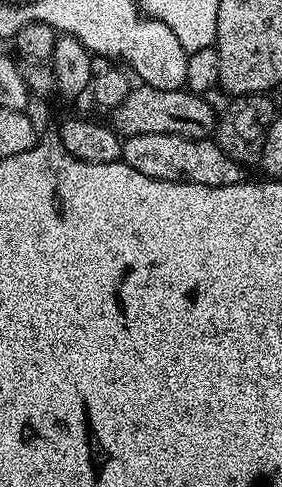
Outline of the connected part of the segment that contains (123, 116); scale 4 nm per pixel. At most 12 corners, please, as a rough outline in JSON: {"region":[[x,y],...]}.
{"region":[[136,85],[110,123],[121,136],[207,139],[218,111],[203,94]]}

